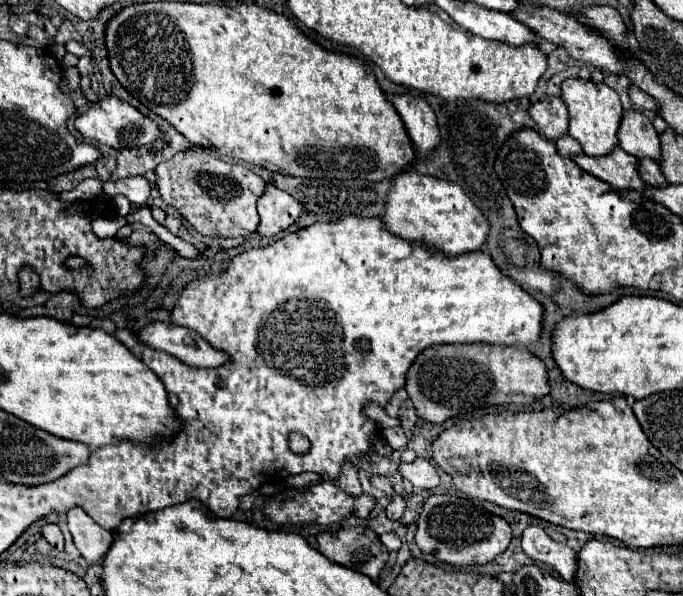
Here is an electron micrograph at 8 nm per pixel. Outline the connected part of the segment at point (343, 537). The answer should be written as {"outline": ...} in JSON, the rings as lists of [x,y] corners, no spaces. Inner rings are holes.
{"outline":[[[338,529],[336,533],[324,531],[316,535],[318,549],[330,561],[378,579],[382,567],[388,561],[388,549],[372,529]]]}

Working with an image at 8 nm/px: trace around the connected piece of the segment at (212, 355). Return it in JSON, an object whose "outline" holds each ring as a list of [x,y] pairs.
{"outline":[[[156,321],[138,331],[138,337],[146,345],[166,351],[190,367],[220,367],[230,361],[226,351],[214,349],[196,331],[180,325]]]}

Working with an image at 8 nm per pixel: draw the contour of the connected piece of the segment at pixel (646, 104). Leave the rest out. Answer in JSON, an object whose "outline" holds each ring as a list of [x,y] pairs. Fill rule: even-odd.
{"outline":[[[632,87],[630,89],[630,99],[632,99],[632,107],[634,109],[646,109],[646,111],[654,111],[656,115],[660,115],[660,105],[654,97],[650,97],[650,93],[642,91],[640,87]]]}

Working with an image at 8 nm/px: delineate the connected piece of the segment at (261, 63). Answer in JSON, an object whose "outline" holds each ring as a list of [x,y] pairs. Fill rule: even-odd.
{"outline":[[[156,1],[156,3],[142,3],[142,5],[130,5],[122,9],[106,27],[106,47],[108,47],[108,59],[112,73],[118,77],[118,81],[150,111],[172,123],[190,143],[198,147],[212,147],[222,157],[230,157],[236,161],[246,161],[260,165],[268,171],[278,171],[292,177],[330,177],[330,179],[364,179],[364,181],[384,181],[390,177],[396,177],[404,171],[404,167],[412,167],[416,161],[414,147],[410,143],[408,131],[402,125],[402,119],[394,105],[386,99],[384,91],[376,83],[372,67],[346,53],[334,53],[322,49],[312,37],[302,33],[294,21],[290,21],[284,15],[278,15],[270,9],[264,9],[256,3],[242,3],[242,5],[198,5],[198,3],[176,3],[176,1]],[[188,53],[194,63],[194,71],[190,75],[188,85]]]}

